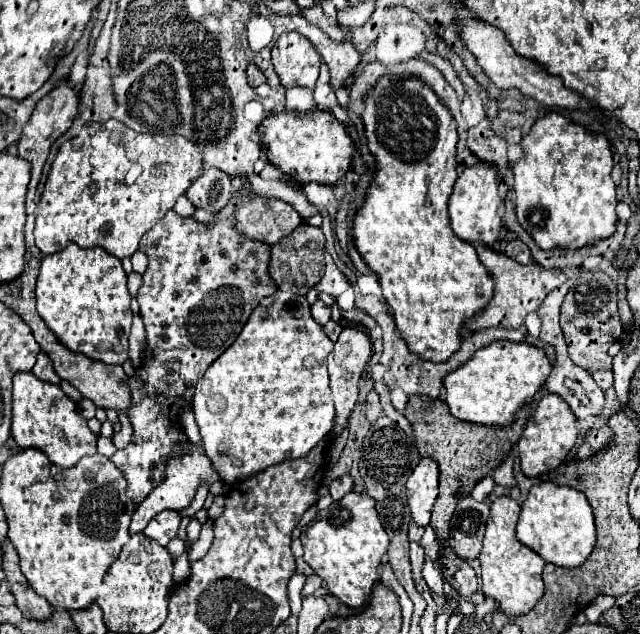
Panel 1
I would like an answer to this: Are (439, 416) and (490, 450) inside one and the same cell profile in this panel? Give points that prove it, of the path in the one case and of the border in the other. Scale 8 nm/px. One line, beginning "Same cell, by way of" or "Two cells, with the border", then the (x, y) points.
Same cell, by way of (488, 452)

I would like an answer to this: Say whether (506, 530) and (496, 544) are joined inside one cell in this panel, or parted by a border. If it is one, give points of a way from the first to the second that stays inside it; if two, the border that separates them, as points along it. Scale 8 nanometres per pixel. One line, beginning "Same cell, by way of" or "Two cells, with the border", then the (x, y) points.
Same cell, by way of (502, 538)

